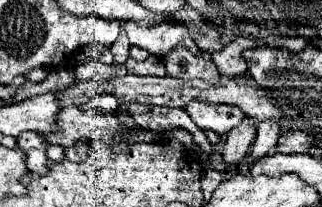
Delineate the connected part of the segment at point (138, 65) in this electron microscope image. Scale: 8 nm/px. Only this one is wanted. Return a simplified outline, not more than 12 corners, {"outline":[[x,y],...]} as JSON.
{"outline":[[149,57],[125,61],[125,69],[131,75],[165,75],[163,61]]}

